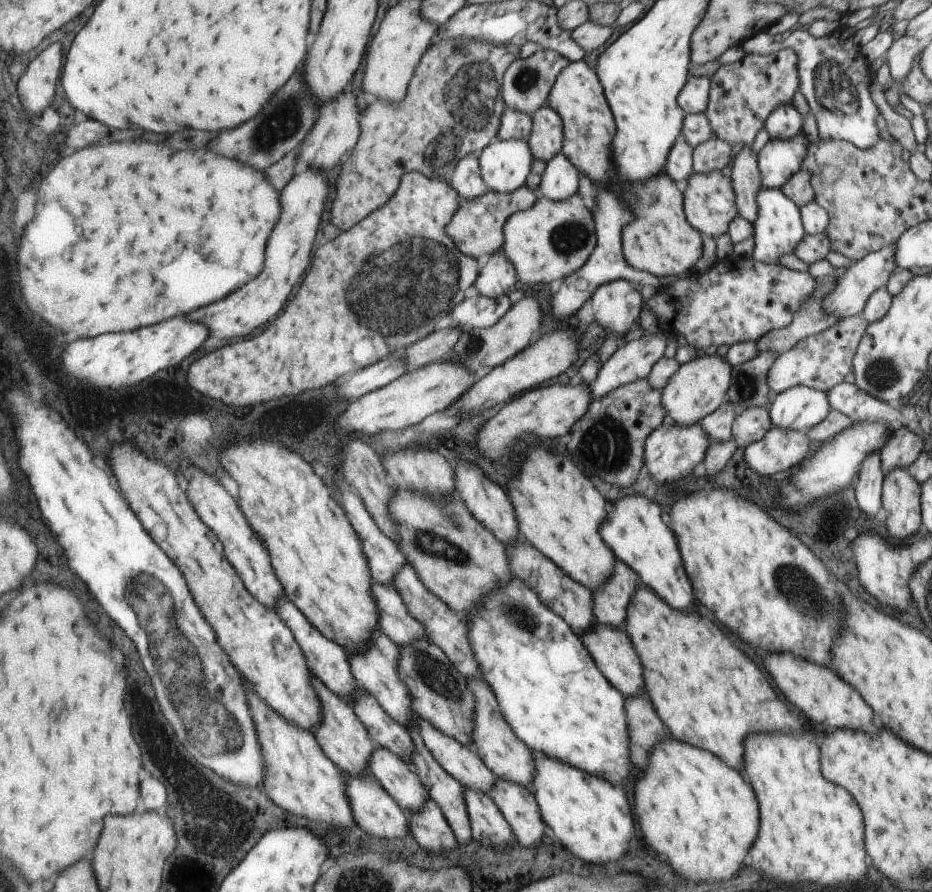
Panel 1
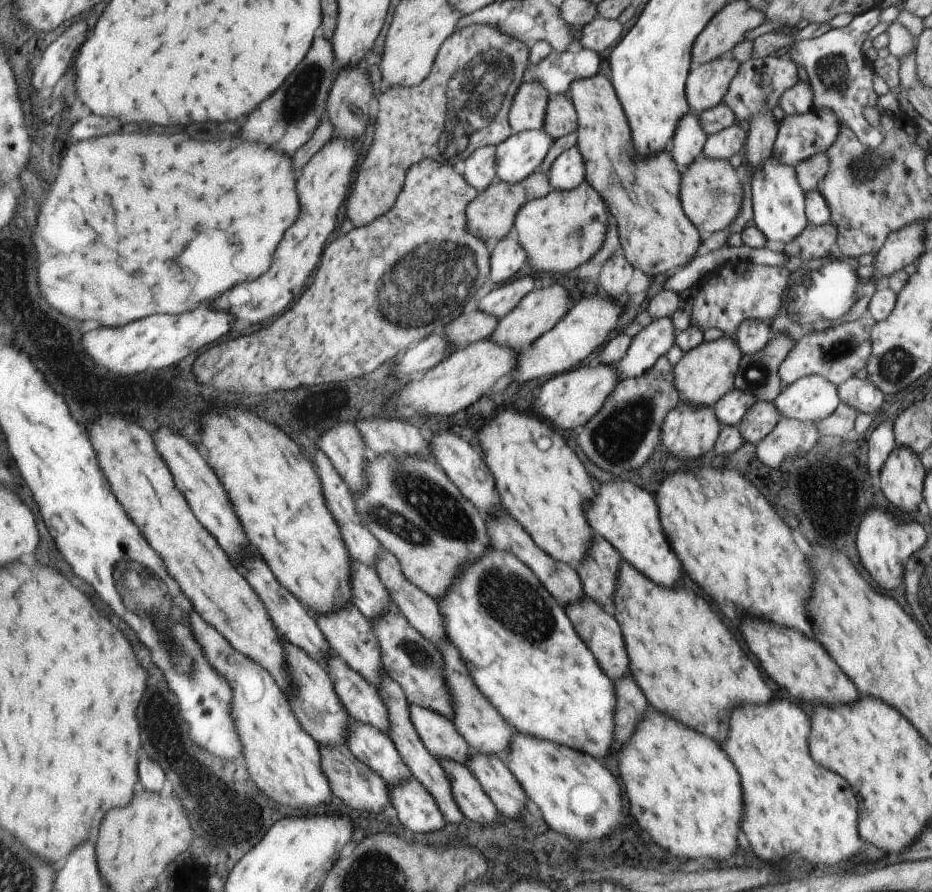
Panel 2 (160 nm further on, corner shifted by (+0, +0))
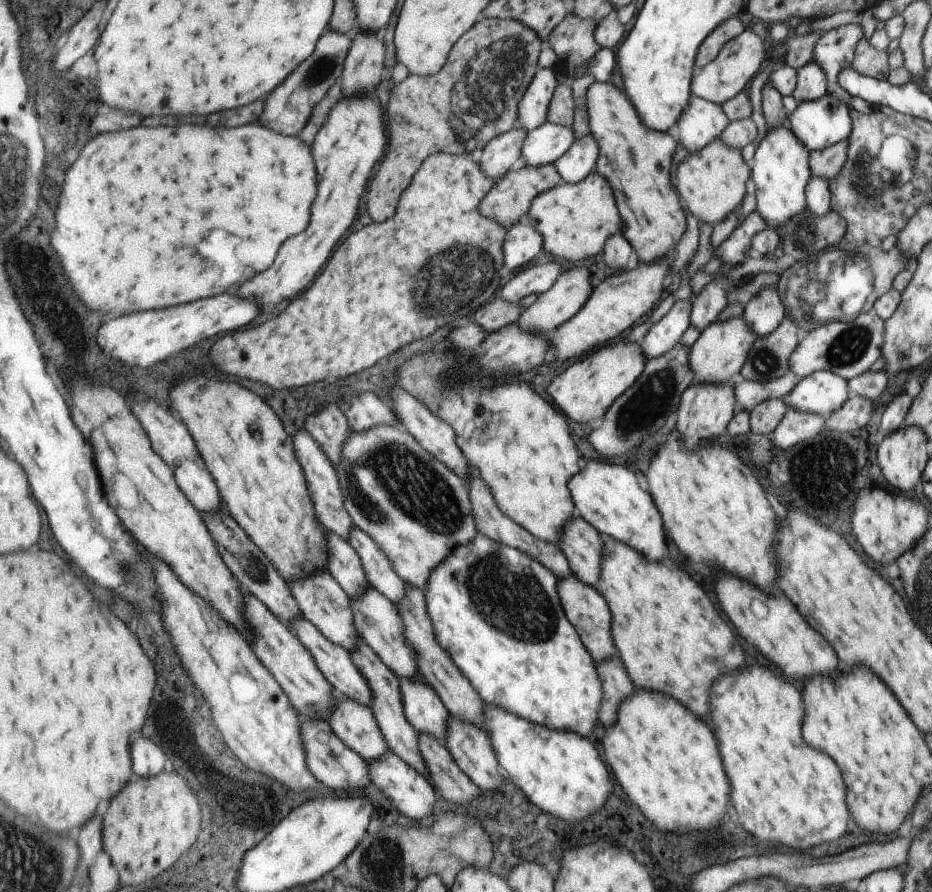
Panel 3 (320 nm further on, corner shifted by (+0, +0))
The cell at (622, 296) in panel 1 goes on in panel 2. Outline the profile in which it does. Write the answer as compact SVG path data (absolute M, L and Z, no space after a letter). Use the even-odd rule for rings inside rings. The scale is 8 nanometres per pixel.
M620 253L611 255L602 265L598 282L607 296L614 301L625 298L625 284L631 278L631 265L629 261Z

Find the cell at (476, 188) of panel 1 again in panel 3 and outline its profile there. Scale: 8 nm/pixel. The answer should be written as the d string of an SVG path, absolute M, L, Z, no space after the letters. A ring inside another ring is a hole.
M515 126L508 133L495 137L483 149L479 161L484 173L498 182L509 171L517 168L521 164L529 133L525 127Z

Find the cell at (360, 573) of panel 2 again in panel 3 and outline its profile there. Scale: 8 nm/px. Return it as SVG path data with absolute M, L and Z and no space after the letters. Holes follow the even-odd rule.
M327 528L325 530L328 546L327 569L351 599L357 598L371 585L360 554L347 539Z

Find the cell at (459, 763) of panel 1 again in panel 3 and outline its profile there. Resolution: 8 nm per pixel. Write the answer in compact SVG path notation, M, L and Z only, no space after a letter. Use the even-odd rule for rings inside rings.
M399 677L406 717L419 734L429 733L445 741L450 712L439 693L422 677Z

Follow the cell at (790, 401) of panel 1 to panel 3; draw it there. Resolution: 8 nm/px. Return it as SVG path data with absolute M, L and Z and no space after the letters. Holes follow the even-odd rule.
M816 371L799 378L784 402L788 407L821 415L836 411L850 395L844 378L829 371Z

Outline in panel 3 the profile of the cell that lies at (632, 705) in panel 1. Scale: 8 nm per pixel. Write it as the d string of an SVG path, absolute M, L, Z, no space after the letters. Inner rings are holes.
M617 655L597 663L597 676L599 682L603 684L597 722L601 722L603 726L609 726L615 720L617 704L623 700L623 696L631 694L633 686Z

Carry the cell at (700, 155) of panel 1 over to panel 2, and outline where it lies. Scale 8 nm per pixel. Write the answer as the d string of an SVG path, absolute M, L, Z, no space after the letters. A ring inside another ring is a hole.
M737 122L725 127L715 134L707 135L701 156L714 159L727 159L735 153L743 151L744 140L746 140L745 127Z

